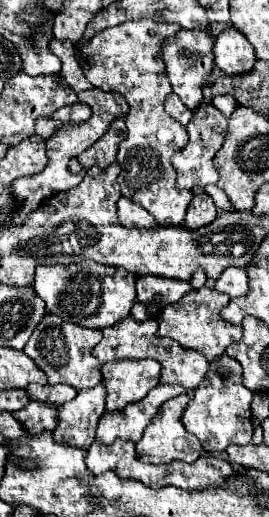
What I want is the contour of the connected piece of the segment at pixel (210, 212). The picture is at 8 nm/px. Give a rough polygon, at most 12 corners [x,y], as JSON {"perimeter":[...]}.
{"perimeter":[[196,194],[186,212],[190,230],[210,224],[218,214],[208,194]]}

